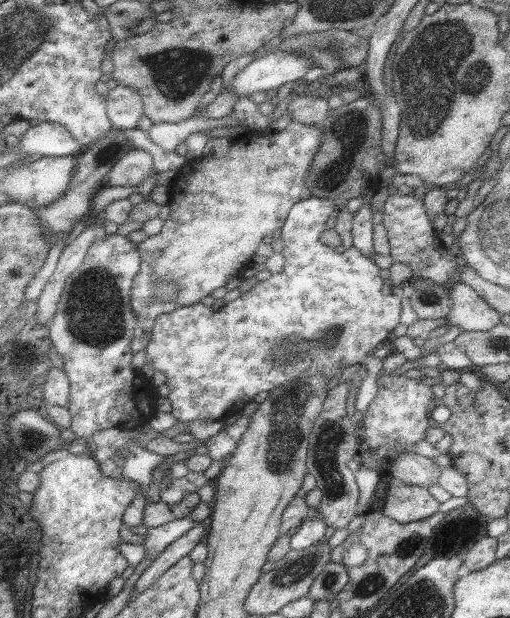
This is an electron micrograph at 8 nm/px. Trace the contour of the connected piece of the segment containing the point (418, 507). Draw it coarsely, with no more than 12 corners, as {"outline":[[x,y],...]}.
{"outline":[[394,479],[381,514],[405,524],[439,511],[427,491]]}

